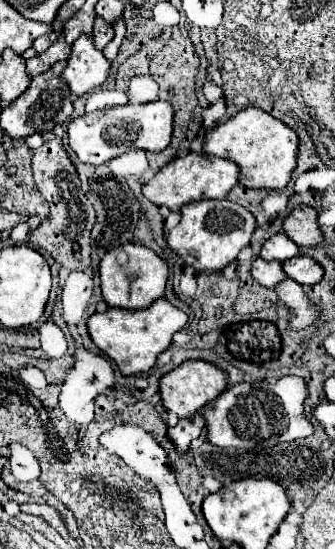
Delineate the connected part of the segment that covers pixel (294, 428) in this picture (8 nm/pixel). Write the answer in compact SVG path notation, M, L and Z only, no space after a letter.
M281 377L275 383L237 383L209 401L201 413L207 421L207 439L217 447L269 447L313 435L313 425L303 413L307 383L301 377Z

